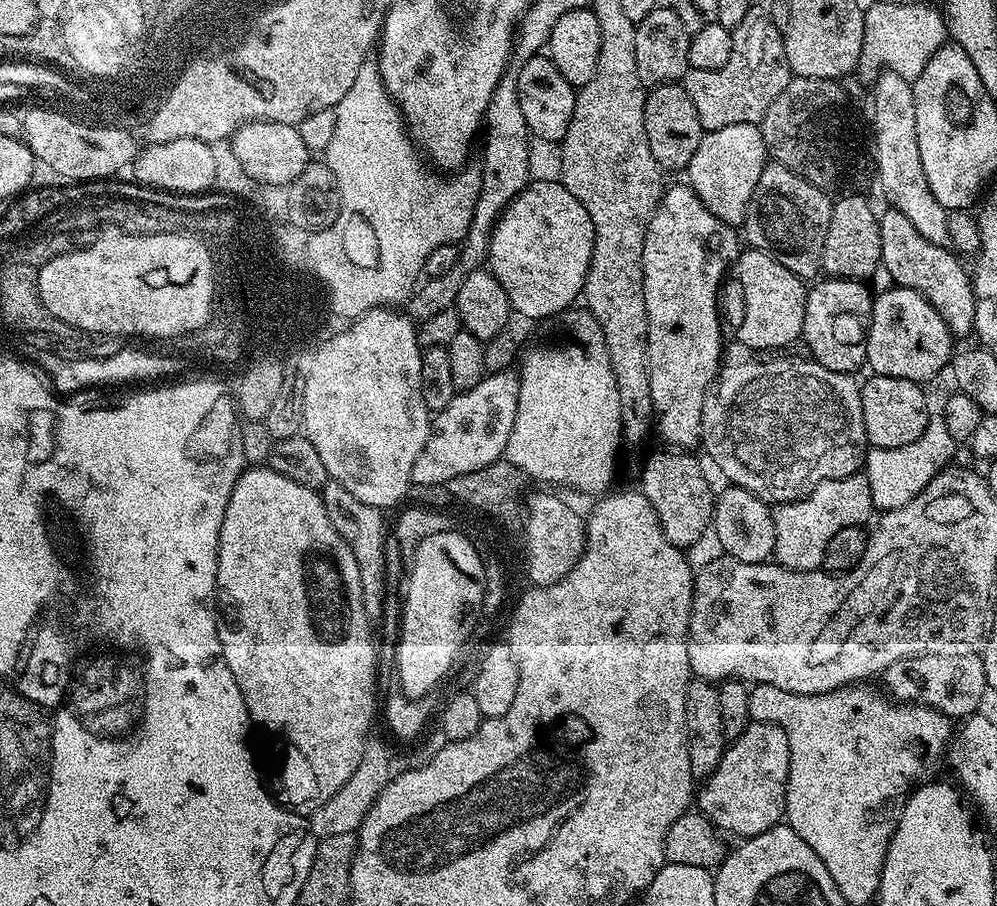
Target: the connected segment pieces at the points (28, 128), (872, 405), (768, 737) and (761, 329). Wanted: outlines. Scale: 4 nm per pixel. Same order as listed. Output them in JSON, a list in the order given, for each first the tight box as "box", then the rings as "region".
[{"box":[20,112,132,182],"region":[[[30,112],[20,117],[22,139],[33,157],[40,160],[52,172],[65,176],[68,182],[91,182],[104,180],[123,173],[124,161],[132,154],[132,141],[123,132],[107,132],[76,128],[49,113]]]},{"box":[860,375,930,448],"region":[[[869,375],[868,381],[860,384],[862,398],[862,422],[866,422],[866,434],[873,448],[897,448],[910,446],[914,438],[926,430],[930,419],[928,400],[919,383],[906,378]]]},{"box":[698,723,790,838],"region":[[[749,723],[748,729],[724,749],[722,762],[698,788],[699,811],[721,833],[729,832],[736,838],[757,836],[774,825],[781,823],[784,816],[784,799],[786,798],[788,771],[790,770],[790,742],[788,736],[778,725]]]},{"box":[734,247,806,349],"region":[[[754,247],[741,251],[734,265],[734,276],[740,279],[740,292],[744,295],[744,317],[740,320],[740,340],[748,348],[787,349],[801,339],[804,331],[804,311],[806,310],[806,284],[801,277],[795,276],[782,262],[770,254],[759,252]]]}]

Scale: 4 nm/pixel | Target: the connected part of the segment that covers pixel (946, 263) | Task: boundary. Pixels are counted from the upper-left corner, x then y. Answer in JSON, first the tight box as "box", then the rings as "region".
{"box":[878,207,976,337],"region":[[[889,207],[887,211],[881,211],[878,216],[882,238],[880,263],[883,271],[886,270],[892,275],[893,285],[921,292],[926,302],[930,302],[930,306],[934,306],[934,310],[942,314],[942,322],[946,322],[953,337],[971,337],[976,323],[969,269],[960,265],[961,257],[955,251],[949,250],[945,245],[930,242],[922,234],[918,234],[906,214],[893,207]]]}

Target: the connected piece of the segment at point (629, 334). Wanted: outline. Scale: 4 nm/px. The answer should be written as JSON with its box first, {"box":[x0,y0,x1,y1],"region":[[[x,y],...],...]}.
{"box":[558,12,660,448],"region":[[[608,12],[594,14],[598,18],[598,66],[594,78],[586,82],[576,93],[574,114],[563,140],[559,141],[560,173],[558,179],[590,214],[594,222],[594,250],[586,274],[582,300],[587,311],[592,313],[614,370],[614,382],[618,386],[620,403],[620,434],[625,445],[636,448],[654,428],[652,399],[650,398],[650,374],[648,373],[648,315],[644,297],[644,267],[642,250],[646,242],[646,230],[650,218],[660,204],[660,164],[650,154],[650,142],[646,138],[644,121],[644,98],[646,86],[640,81],[637,59],[634,56],[634,38],[637,21],[626,18],[626,13]]]}

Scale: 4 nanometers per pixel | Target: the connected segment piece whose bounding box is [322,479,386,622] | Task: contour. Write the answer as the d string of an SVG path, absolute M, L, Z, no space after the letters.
M329 479L322 489L326 515L330 522L334 522L334 530L342 534L342 538L350 546L354 554L354 562L358 562L358 578L362 578L362 606L366 606L366 614L369 621L376 622L383 617L386 592L386 575L384 567L384 548L386 534L384 534L384 516L381 509L374 506L366 506L366 502L358 502L346 486L338 481Z

